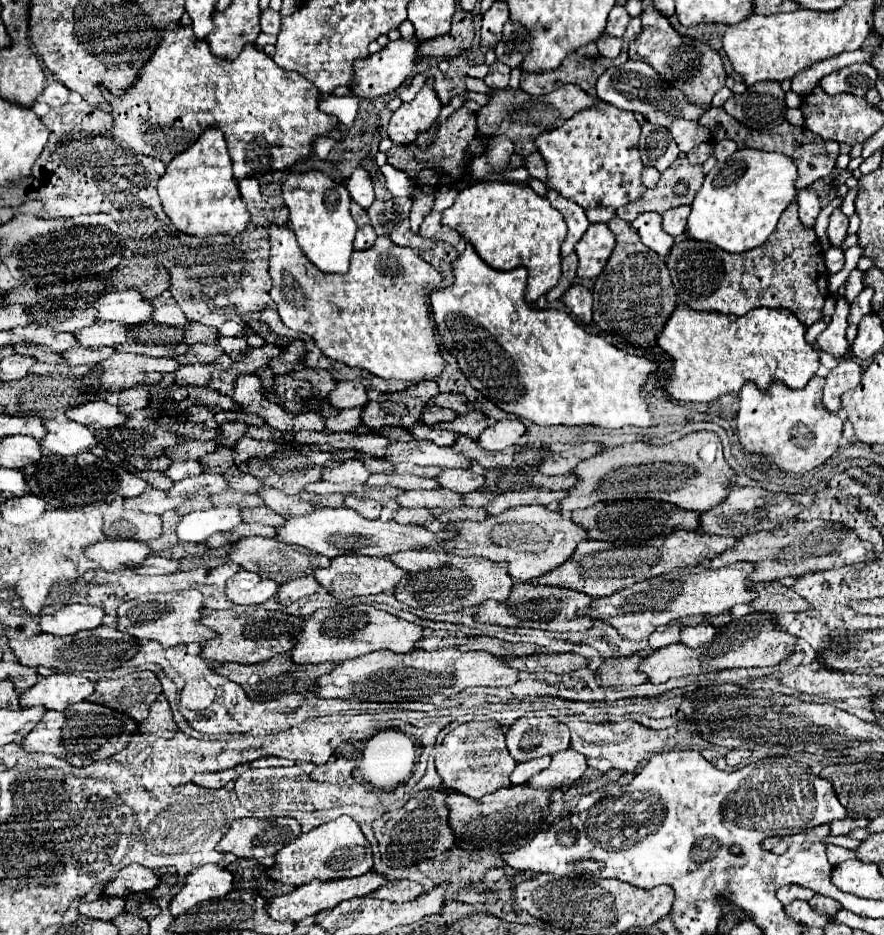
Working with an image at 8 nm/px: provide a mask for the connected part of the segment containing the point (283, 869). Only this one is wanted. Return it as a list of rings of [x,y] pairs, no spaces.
[[[341,815],[335,821],[323,823],[303,833],[299,839],[291,841],[289,845],[285,845],[277,853],[277,865],[269,869],[269,877],[299,887],[313,879],[329,881],[339,877],[357,877],[357,875],[365,875],[371,869],[373,869],[373,851],[369,841],[365,839],[363,831],[349,815]]]

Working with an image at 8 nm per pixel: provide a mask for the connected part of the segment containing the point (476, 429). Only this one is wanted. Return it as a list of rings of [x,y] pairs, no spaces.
[[[471,411],[467,415],[457,415],[451,423],[437,423],[435,427],[463,433],[463,435],[469,435],[471,439],[477,439],[489,427],[489,423],[491,419],[487,415],[483,415],[481,411]]]

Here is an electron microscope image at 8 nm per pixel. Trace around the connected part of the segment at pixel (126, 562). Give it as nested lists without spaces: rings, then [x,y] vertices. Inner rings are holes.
[[[105,539],[87,549],[87,557],[93,559],[105,571],[117,569],[137,569],[151,555],[149,545],[143,541],[125,541],[125,539]]]

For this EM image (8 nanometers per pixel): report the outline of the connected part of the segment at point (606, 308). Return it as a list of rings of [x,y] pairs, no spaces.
[[[611,219],[607,225],[615,233],[617,243],[593,285],[593,321],[603,331],[617,333],[633,345],[655,345],[663,321],[677,305],[677,291],[671,283],[669,269],[657,253],[641,243],[639,235],[627,221]]]

